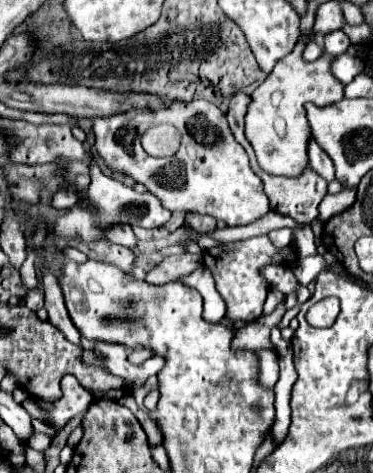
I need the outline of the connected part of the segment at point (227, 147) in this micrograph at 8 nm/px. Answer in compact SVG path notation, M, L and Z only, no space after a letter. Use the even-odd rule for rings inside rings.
M206 99L170 101L170 105L162 109L132 107L124 113L94 119L94 135L98 155L106 165L112 171L130 175L134 181L146 185L146 189L170 211L210 215L224 221L228 227L250 225L270 211L262 181L250 169L244 147L232 137L226 115ZM156 123L180 125L182 143L172 157L156 159L142 149L142 127Z

